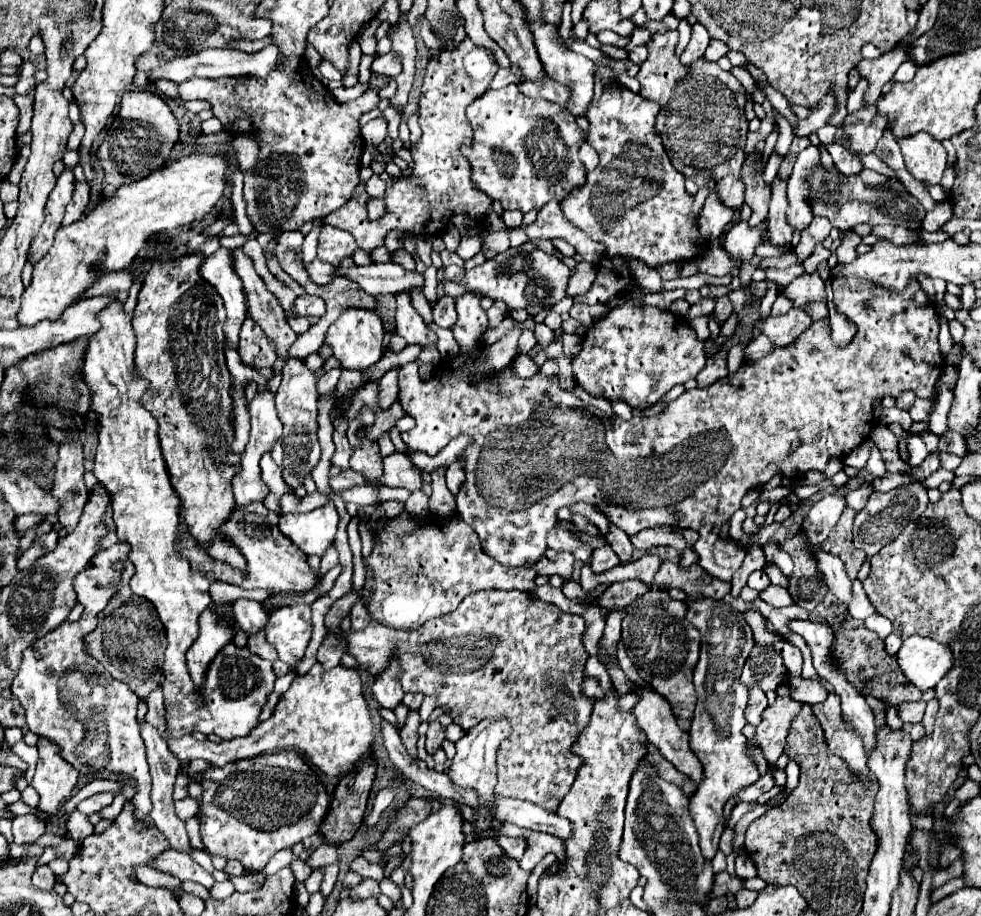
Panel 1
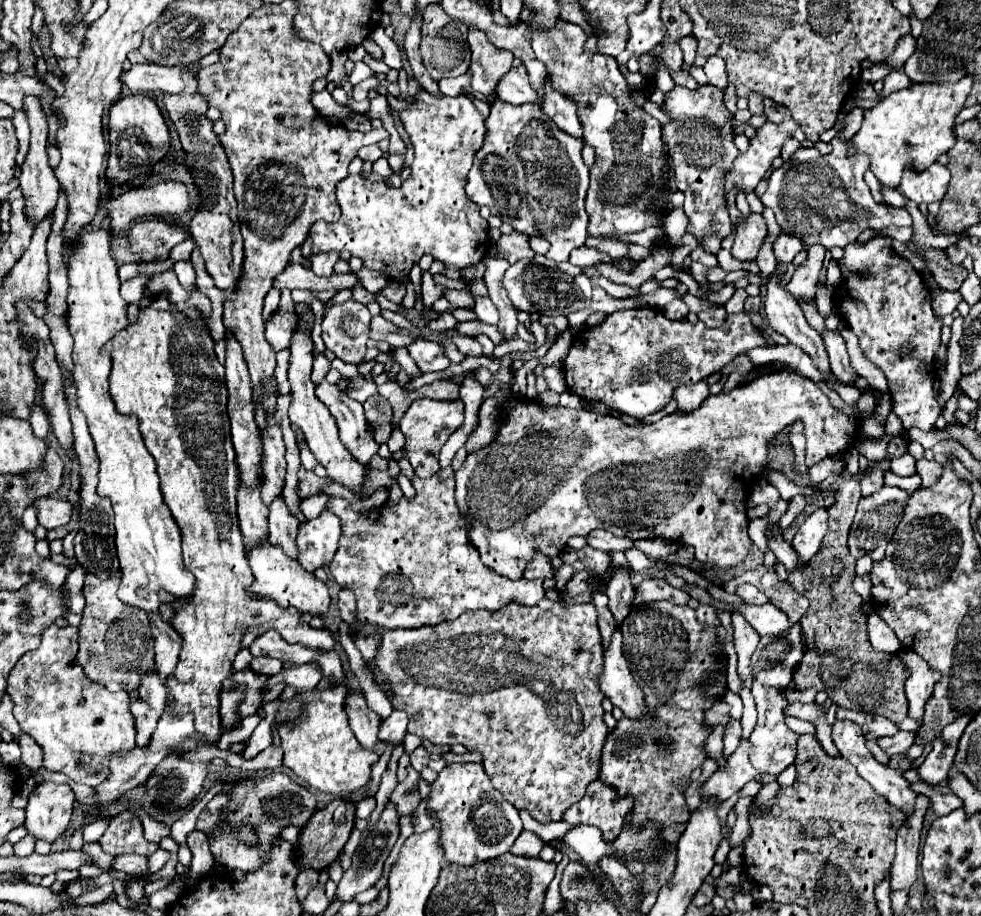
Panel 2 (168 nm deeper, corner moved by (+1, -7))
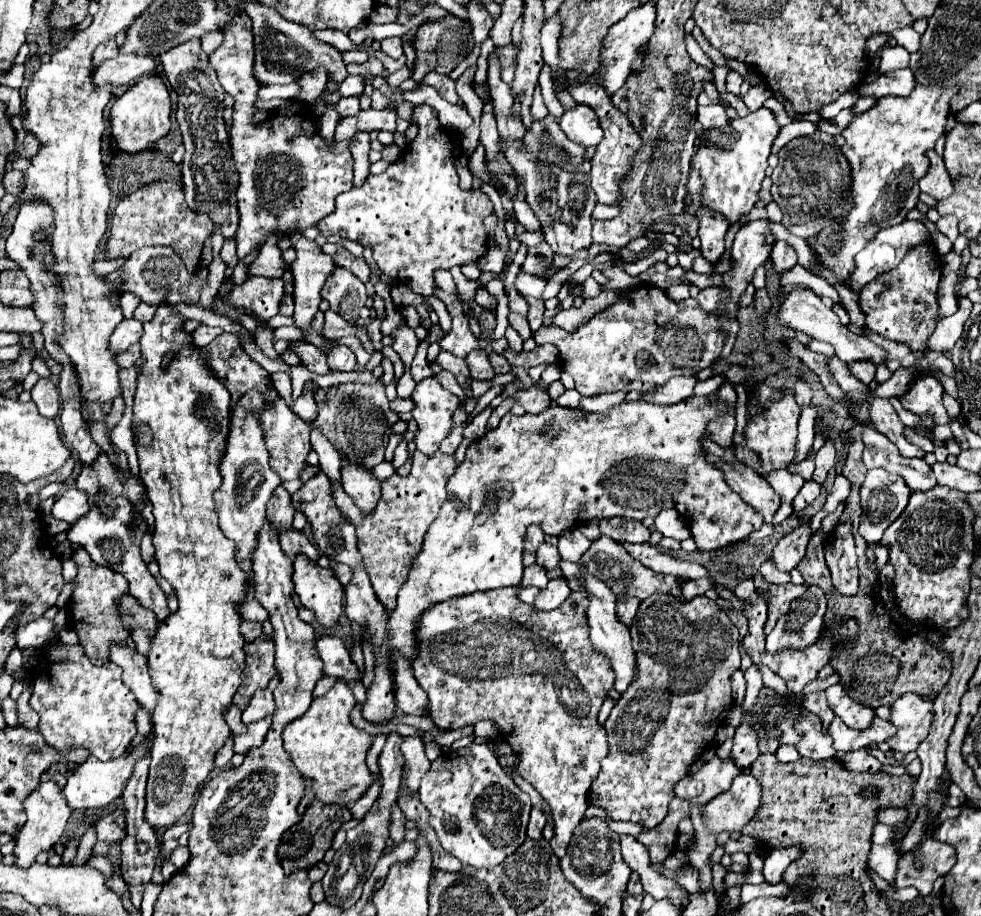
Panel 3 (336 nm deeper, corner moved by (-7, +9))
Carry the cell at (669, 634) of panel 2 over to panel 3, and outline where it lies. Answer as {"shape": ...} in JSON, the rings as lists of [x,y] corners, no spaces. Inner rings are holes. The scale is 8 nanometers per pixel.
{"shape":[[[659,592],[641,602],[631,624],[631,638],[639,678],[621,694],[605,722],[609,754],[601,760],[601,772],[593,782],[589,802],[605,808],[613,820],[629,820],[655,828],[669,812],[675,784],[687,776],[689,766],[699,760],[705,746],[713,742],[717,728],[727,720],[733,706],[729,678],[739,670],[741,640],[727,612],[707,596],[683,600]]]}

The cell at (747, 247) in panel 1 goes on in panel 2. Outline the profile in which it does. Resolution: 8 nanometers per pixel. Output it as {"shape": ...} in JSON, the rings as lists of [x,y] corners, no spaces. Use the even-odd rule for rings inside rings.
{"shape":[[[735,290],[735,294],[733,294],[733,296],[729,298],[729,302],[725,304],[727,314],[733,314],[733,312],[743,312],[745,298],[747,298],[747,292],[745,292],[745,290]]]}

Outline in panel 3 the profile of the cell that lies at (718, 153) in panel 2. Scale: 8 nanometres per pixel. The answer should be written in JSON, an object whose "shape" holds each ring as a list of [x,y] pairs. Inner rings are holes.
{"shape":[[[699,208],[695,212],[699,220],[699,238],[701,238],[701,254],[717,262],[725,252],[725,232],[729,230],[729,220],[719,212],[711,212],[709,208]]]}

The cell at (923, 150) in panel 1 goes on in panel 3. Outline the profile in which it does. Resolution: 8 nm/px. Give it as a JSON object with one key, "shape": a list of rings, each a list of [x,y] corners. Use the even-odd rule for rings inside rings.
{"shape":[[[929,150],[927,158],[931,160],[931,166],[929,166],[929,172],[919,180],[921,192],[933,196],[935,200],[949,198],[953,194],[953,180],[945,168],[943,158],[935,150]]]}

